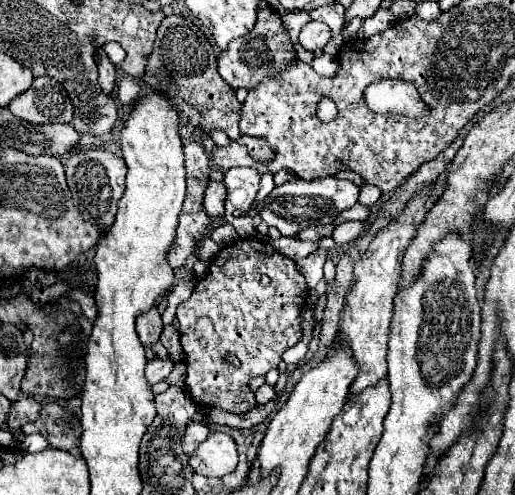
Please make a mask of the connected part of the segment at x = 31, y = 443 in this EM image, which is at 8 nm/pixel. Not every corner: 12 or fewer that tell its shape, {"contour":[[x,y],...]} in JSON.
{"contour":[[28,435],[22,439],[22,449],[34,453],[48,447],[42,435]]}

